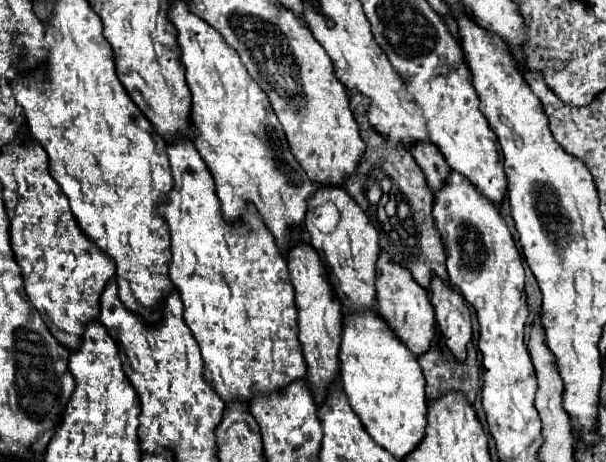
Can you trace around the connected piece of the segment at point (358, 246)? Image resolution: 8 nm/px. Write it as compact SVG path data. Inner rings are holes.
M319 184L313 198L307 200L307 206L309 206L309 212L305 216L305 230L309 232L311 244L317 248L321 260L325 262L325 266L329 270L327 278L329 278L337 298L341 300L343 308L345 310L373 308L375 306L375 262L379 258L379 232L377 232L377 228L373 226L369 216L361 210L361 206L357 206L357 202L353 202L353 198L347 194L347 190L343 190L343 186ZM329 200L335 202L335 206L339 208L341 220L339 220L335 232L323 234L313 226L311 210L315 206L329 202Z

